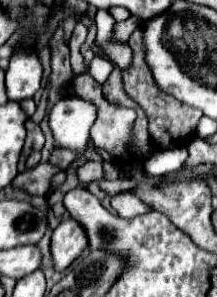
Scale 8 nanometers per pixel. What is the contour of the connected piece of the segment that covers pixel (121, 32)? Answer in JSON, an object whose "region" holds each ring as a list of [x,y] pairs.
{"region":[[[131,16],[131,18],[127,18],[125,22],[117,22],[115,24],[115,30],[113,30],[113,42],[119,42],[119,44],[127,44],[127,40],[129,40],[129,36],[131,36],[131,32],[135,30],[135,28],[139,28],[139,24],[141,24],[141,20],[139,18],[135,18],[135,16]]]}

